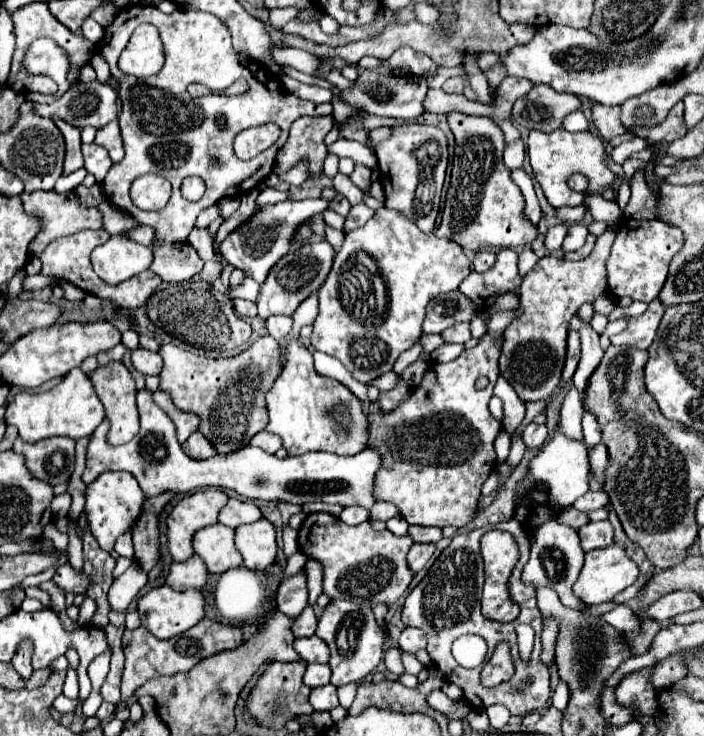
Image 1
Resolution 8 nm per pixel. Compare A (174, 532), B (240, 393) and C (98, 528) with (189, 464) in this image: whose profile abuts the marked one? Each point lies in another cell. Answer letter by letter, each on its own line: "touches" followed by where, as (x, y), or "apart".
A: touches (204, 488)
B: touches (232, 451)
C: touches (122, 471)

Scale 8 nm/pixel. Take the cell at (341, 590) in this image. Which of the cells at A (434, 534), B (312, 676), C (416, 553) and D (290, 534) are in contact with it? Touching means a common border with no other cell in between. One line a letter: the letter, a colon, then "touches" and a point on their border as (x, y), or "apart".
A: touches (411, 537)
B: apart
C: touches (407, 560)
D: touches (297, 539)

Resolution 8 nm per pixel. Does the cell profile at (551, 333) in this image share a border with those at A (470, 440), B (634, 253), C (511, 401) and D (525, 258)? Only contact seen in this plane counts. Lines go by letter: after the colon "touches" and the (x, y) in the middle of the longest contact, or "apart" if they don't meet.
A: touches (500, 354)
B: touches (607, 258)
C: touches (512, 388)
D: touches (532, 267)

